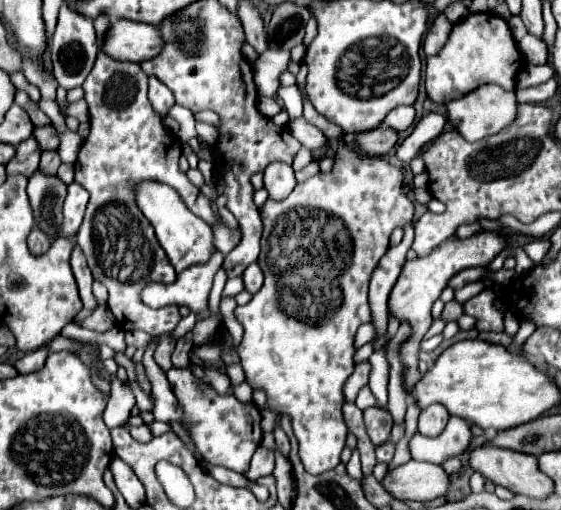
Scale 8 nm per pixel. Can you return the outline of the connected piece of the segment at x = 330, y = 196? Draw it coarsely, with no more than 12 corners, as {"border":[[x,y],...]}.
{"border":[[339,146],[261,208],[235,308],[245,380],[311,474],[341,462],[367,288],[413,220],[401,170]]}

